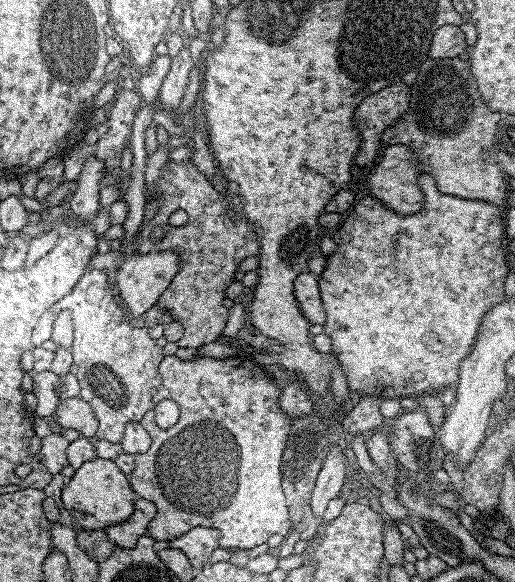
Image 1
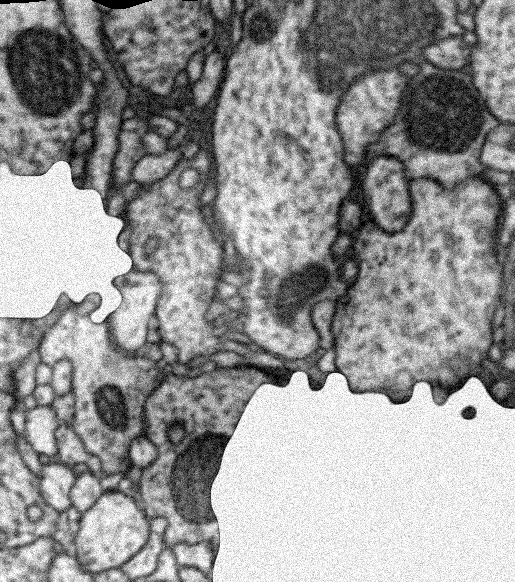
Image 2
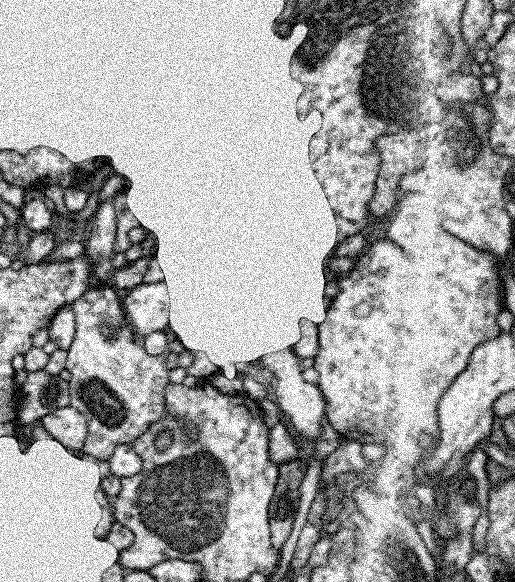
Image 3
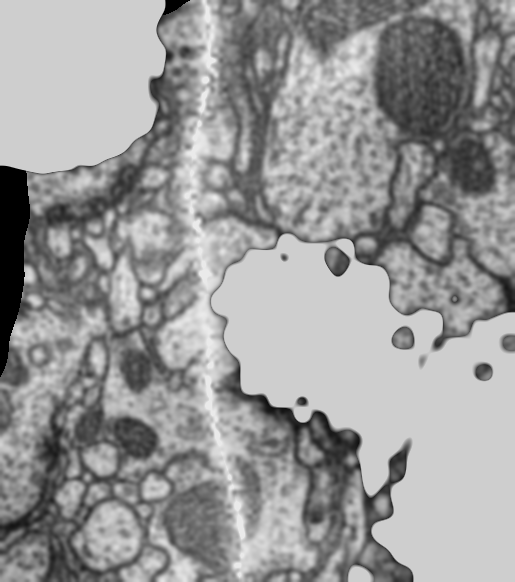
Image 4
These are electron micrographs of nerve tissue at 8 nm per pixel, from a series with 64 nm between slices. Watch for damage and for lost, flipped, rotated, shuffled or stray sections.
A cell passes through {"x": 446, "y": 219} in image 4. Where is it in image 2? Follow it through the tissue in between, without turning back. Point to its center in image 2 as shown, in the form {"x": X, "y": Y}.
{"x": 387, "y": 195}

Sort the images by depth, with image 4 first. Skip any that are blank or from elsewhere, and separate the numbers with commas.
4, 3, 1, 2

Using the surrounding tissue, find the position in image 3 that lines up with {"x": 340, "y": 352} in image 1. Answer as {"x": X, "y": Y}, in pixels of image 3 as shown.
{"x": 327, "y": 391}

